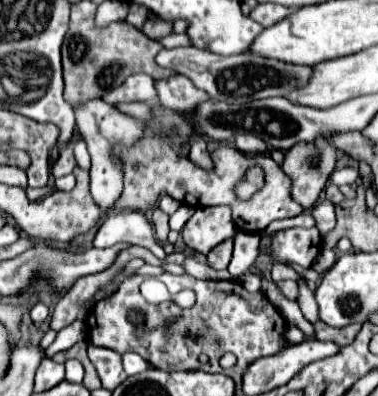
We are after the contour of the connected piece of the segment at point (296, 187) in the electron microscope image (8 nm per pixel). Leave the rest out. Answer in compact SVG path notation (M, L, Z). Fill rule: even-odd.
M319 137L313 143L297 143L289 151L285 151L285 159L281 163L283 173L291 179L291 197L303 205L303 209L311 209L315 199L319 199L321 191L329 175L337 165L335 147Z

